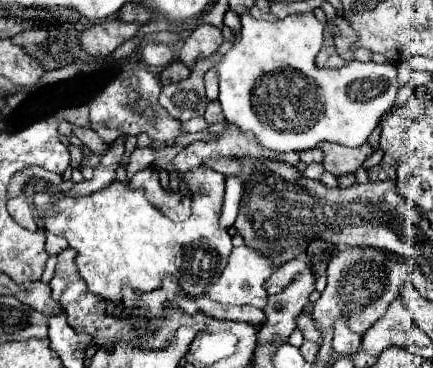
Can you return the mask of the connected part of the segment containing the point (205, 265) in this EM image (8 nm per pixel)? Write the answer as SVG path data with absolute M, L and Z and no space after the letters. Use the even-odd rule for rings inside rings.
M161 158L156 164L170 174L171 189L178 189L179 184L185 182L194 194L193 214L187 220L175 222L167 218L143 196L141 188L129 190L127 184L119 182L85 198L61 198L45 218L45 228L67 238L69 246L77 252L75 262L89 292L107 298L113 304L121 302L125 286L131 286L135 294L147 294L157 290L165 276L173 276L185 294L201 296L223 272L221 256L219 264L211 262L217 252L213 246L231 246L229 232L219 224L225 176L211 168L197 168L179 177L171 172L170 160ZM200 186L205 188L203 196L198 193ZM53 212L59 214L53 216Z

